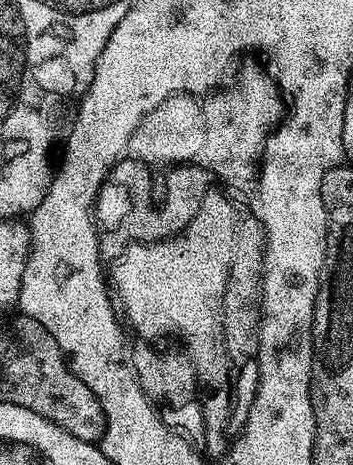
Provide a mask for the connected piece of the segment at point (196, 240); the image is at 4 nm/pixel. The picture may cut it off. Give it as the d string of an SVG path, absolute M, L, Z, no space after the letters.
M211 189L204 201L200 201L200 213L192 217L180 234L149 243L130 241L108 271L109 279L118 279L118 287L122 287L122 295L126 295L126 307L130 307L134 323L138 323L138 331L146 331L146 335L170 331L179 344L182 342L186 346L188 362L196 365L196 370L213 383L223 379L226 367L222 337L218 331L218 299L224 298L222 279L229 277L227 266L231 261L231 239L234 239L234 206L235 200L221 195L218 189Z

